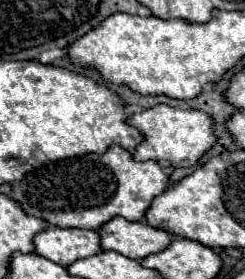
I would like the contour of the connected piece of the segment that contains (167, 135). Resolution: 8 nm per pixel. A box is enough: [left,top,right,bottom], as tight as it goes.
[128,105,216,169]

